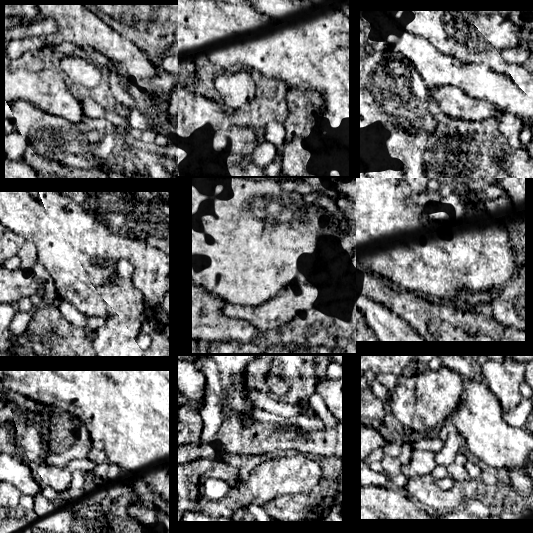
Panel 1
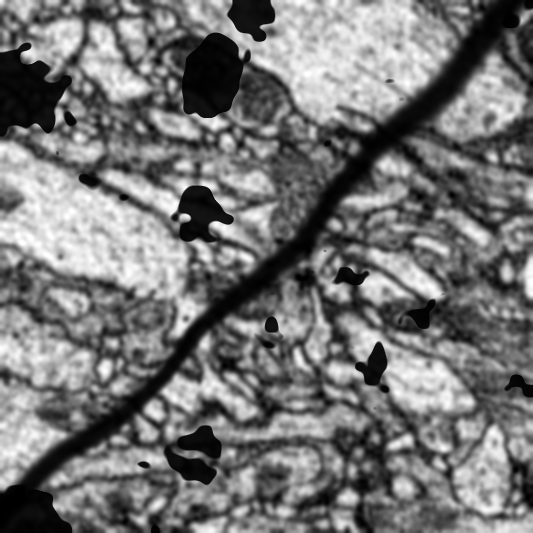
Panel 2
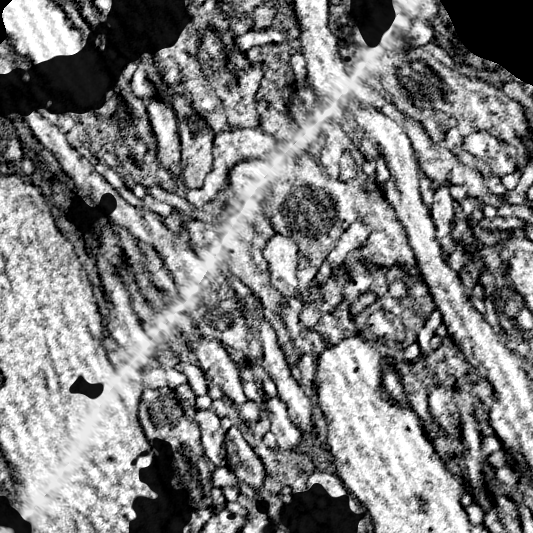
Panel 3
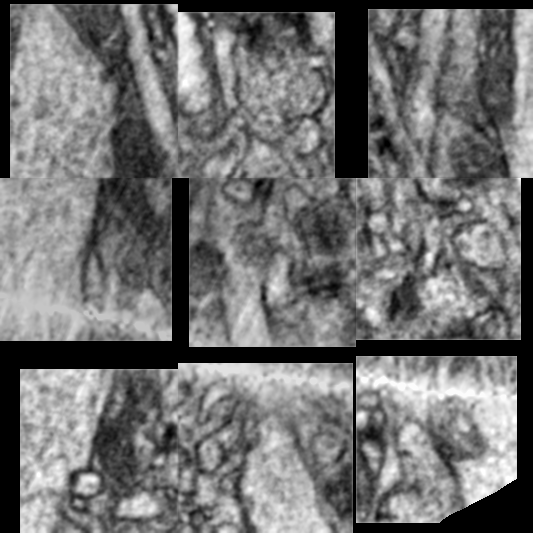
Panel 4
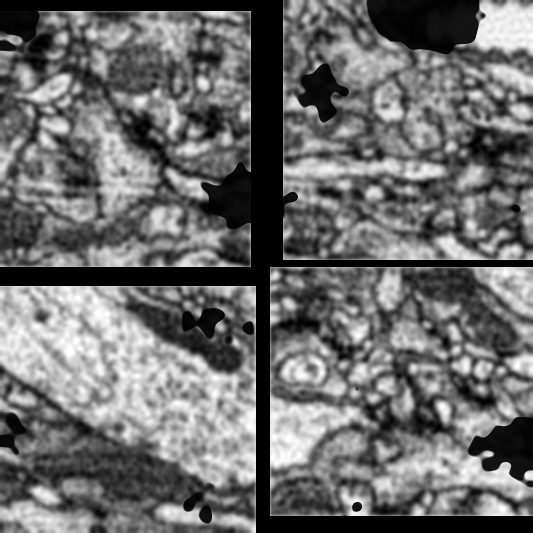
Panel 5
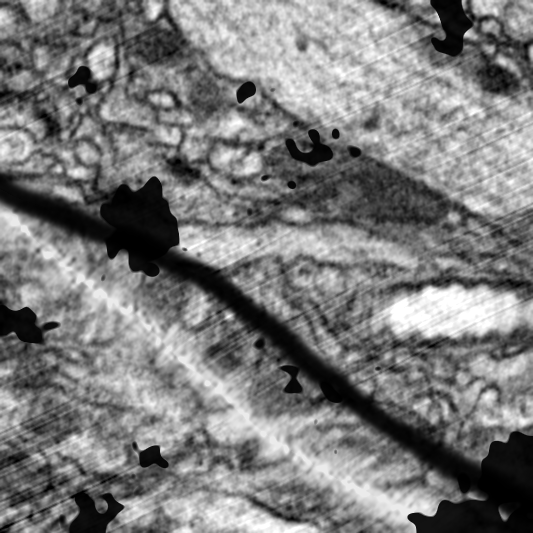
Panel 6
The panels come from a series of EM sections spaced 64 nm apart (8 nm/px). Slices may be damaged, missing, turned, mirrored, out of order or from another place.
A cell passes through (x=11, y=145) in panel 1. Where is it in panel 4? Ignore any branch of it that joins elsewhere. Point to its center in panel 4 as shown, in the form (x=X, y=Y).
(x=318, y=182)

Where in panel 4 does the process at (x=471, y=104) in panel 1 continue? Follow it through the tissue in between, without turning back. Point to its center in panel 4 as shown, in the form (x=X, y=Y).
(x=278, y=283)

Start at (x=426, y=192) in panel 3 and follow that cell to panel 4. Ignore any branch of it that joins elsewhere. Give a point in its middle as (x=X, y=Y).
(x=357, y=326)

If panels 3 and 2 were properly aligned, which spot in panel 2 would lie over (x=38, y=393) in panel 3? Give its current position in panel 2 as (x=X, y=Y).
(x=385, y=45)

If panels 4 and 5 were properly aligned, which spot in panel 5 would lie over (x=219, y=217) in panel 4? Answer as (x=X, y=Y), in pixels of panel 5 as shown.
(x=44, y=521)

